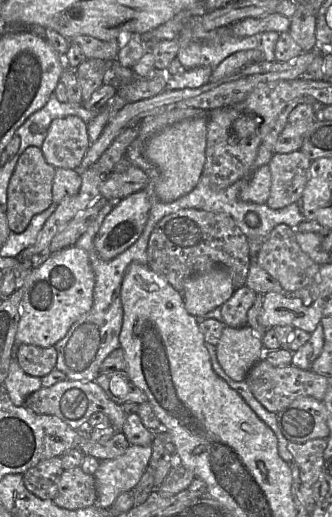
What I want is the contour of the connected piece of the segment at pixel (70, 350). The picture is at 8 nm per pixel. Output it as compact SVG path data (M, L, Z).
M138 139L131 144L126 152L125 158L128 165L134 165L145 171L149 176L149 182L145 187L151 208L144 230L138 240L124 252L111 260L101 259L94 245L94 238L99 231L105 217L113 210L115 202L108 201L100 210L96 219L91 223L86 232L75 244L84 249L88 255L95 274L95 286L93 292L93 304L91 309L83 314L68 330L67 334L55 345L57 362L55 368L63 372L69 380L95 381L100 374L100 366L104 359L115 349L121 347L120 332L123 324L123 307L121 303L121 284L127 268L133 262L147 264L147 248L150 235L156 224L165 216L185 208L186 195L169 203L158 199L155 186L159 180L157 169L148 162L144 156L143 142Z

